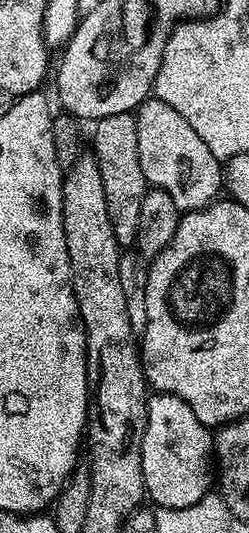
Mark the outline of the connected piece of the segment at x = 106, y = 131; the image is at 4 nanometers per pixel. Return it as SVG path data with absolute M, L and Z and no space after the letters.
M131 111L126 113L114 113L110 117L102 117L95 120L92 131L91 154L96 157L98 173L102 175L102 193L106 195L106 213L110 217L110 229L114 229L114 237L121 248L128 249L136 242L138 233L138 212L142 206L142 197L150 189L150 185L144 179L142 165L138 161L138 125L136 116Z

